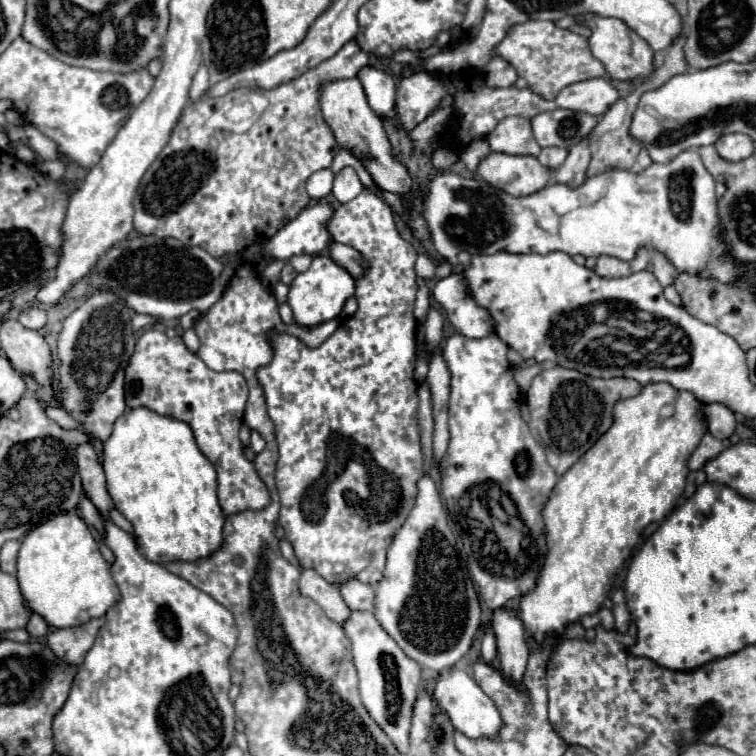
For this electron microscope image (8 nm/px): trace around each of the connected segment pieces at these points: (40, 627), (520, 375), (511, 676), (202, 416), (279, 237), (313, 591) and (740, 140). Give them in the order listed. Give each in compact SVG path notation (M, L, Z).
M32 614L26 630L28 630L34 638L40 638L40 636L44 636L44 634L48 632L48 624L46 624L46 620L44 620L40 614Z
M534 364L534 366L524 366L524 368L516 368L514 370L514 378L516 378L516 384L520 388L522 394L526 394L526 390L530 388L530 382L532 378L542 370L542 364Z
M498 610L492 616L494 624L494 634L498 640L498 662L500 662L500 672L506 680L520 684L526 672L530 648L526 644L524 636L524 626L518 616L506 610Z
M148 328L136 338L134 354L126 366L126 408L148 408L160 416L170 416L186 422L198 442L202 454L216 466L218 472L218 500L224 514L242 512L246 508L264 508L270 498L268 490L258 480L254 464L244 458L238 430L244 416L248 386L238 372L214 372L194 352L190 352L182 338L168 338L164 332Z
M328 202L308 204L286 228L264 242L264 254L274 260L288 260L294 254L320 254L330 244L328 222L334 208Z
M302 570L300 574L300 592L308 598L312 598L334 622L344 622L350 614L350 608L346 608L346 602L342 600L340 588L336 584L326 582L318 572L314 570Z
M726 134L714 146L718 154L728 162L740 162L754 152L754 144L746 134Z

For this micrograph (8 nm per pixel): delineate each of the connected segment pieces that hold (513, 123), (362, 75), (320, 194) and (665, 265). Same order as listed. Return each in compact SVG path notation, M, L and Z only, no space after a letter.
M510 116L502 120L490 136L486 136L492 152L504 152L514 156L538 156L540 146L534 140L530 120L520 116Z
M366 66L358 72L358 78L364 86L366 98L370 108L378 114L378 116L394 116L394 98L396 98L396 86L390 74Z
M324 168L320 172L314 172L306 180L306 192L312 200L322 200L332 192L332 182L334 182L334 172L330 168Z
M650 252L650 258L652 258L652 266L654 266L654 274L658 278L658 282L662 286L670 286L674 284L674 280L678 278L678 270L660 254L660 252Z

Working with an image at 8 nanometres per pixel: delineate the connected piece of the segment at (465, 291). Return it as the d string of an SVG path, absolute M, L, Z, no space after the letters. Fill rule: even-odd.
M450 274L440 278L432 288L432 296L448 312L450 324L464 336L486 338L494 332L494 322L490 314L480 308L462 274Z

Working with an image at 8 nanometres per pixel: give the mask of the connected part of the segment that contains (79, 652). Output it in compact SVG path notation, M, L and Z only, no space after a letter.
M92 618L80 626L52 630L48 634L48 646L66 664L80 666L102 626L104 626L104 618Z

